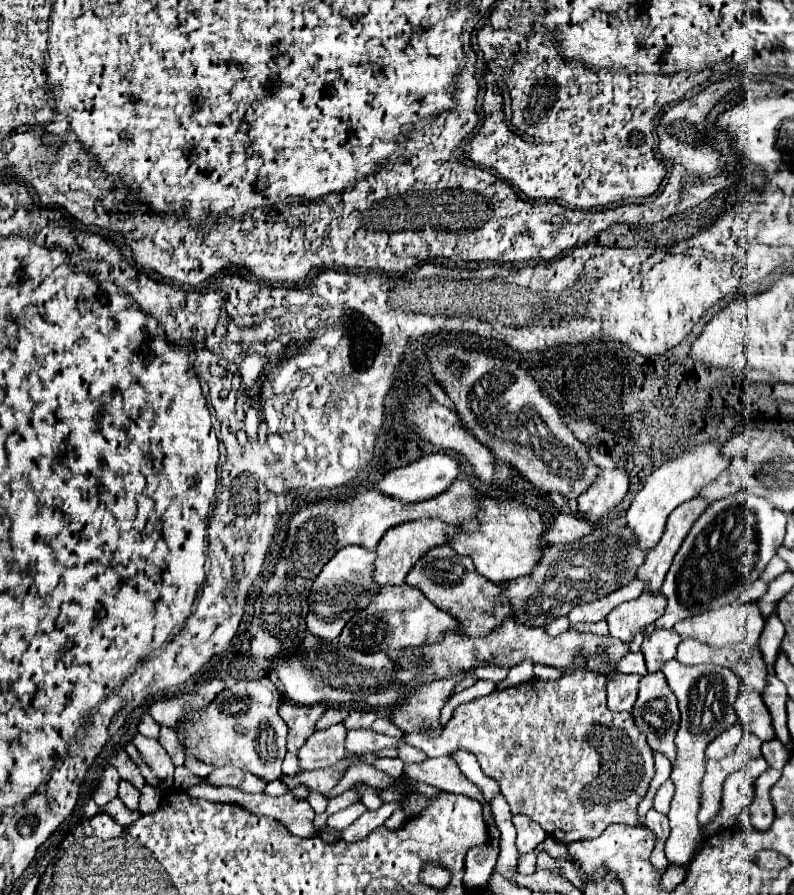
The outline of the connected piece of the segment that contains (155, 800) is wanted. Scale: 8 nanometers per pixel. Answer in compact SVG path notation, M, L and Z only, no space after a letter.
M142 787L142 797L140 797L140 805L138 805L138 811L140 813L150 813L152 809L156 809L156 805L160 805L160 797L156 797L156 787Z

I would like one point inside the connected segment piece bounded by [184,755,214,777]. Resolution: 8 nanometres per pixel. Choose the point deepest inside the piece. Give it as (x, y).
(197, 768)

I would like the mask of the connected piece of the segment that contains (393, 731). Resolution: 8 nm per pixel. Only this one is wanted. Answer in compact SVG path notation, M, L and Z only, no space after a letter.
M378 717L378 719L372 723L372 729L374 729L376 733L384 733L384 735L388 735L388 737L396 737L396 739L402 739L402 737L404 737L404 733L402 733L388 717Z

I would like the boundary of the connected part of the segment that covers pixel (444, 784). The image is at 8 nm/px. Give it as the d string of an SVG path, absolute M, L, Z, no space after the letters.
M452 755L438 757L438 759L426 759L422 763L404 765L404 775L412 781L428 783L428 785L432 785L444 793L460 793L460 795L466 795L470 799L480 801L482 805L486 803L482 791L462 775L462 771L458 769Z

